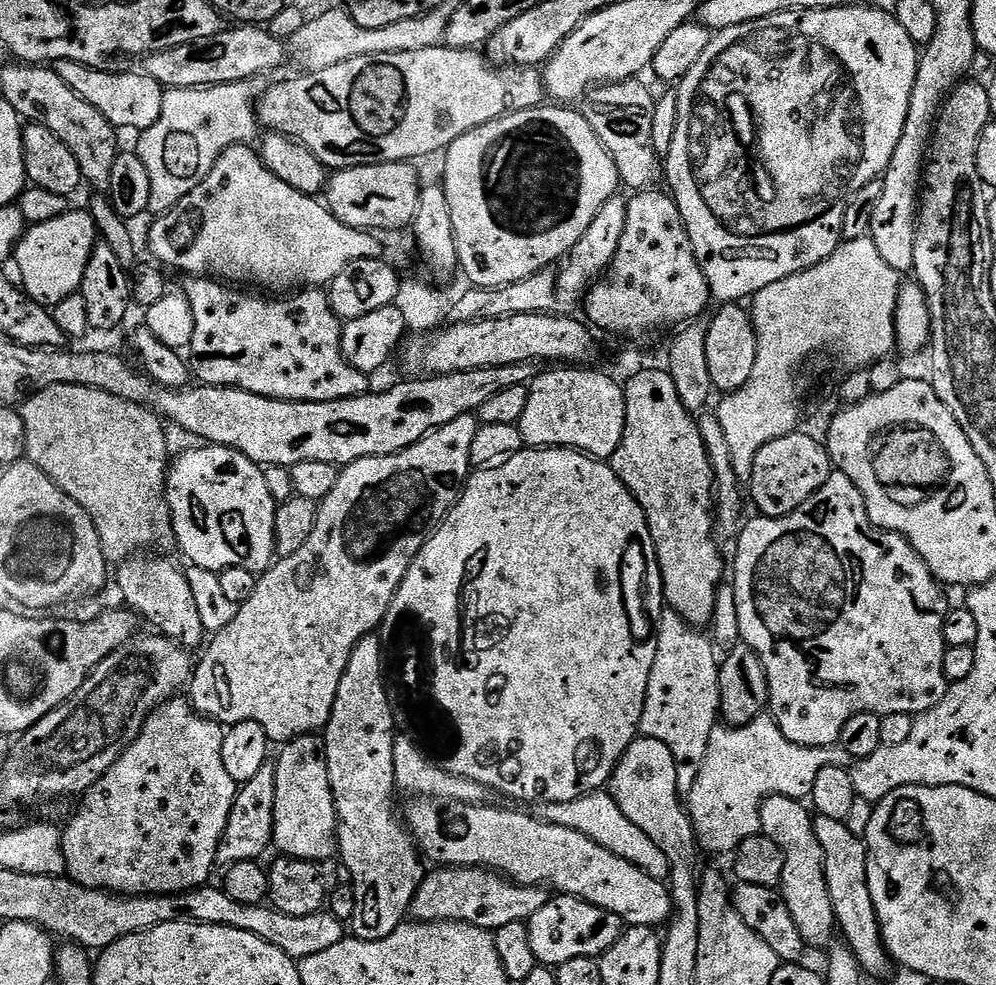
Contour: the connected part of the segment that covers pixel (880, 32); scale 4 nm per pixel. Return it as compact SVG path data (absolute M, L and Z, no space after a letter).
M863 3L849 8L831 8L830 10L798 10L774 14L774 24L768 26L788 26L800 28L810 36L818 36L824 44L832 48L832 55L837 69L845 75L852 70L852 136L853 143L860 144L866 160L860 167L859 176L855 178L854 195L868 183L883 177L888 171L890 158L894 158L894 150L898 146L898 138L902 138L902 130L906 126L906 118L910 110L910 94L916 81L918 63L918 46L906 34L895 15L891 11L883 12L880 8L867 8Z

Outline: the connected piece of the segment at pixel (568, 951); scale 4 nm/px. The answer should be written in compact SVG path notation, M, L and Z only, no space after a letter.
M564 893L551 897L546 906L542 906L526 923L530 946L537 961L551 968L557 968L572 958L601 957L624 933L624 922L620 916Z

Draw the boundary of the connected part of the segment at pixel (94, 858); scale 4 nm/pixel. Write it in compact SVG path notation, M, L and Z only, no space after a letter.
M173 698L160 705L144 723L144 729L140 731L140 737L137 738L131 747L127 748L110 766L110 770L99 780L93 788L83 793L80 809L76 812L76 817L69 822L68 828L63 829L64 833L64 856L68 859L68 864L78 866L78 881L85 884L87 888L102 888L110 892L123 892L125 894L151 894L154 892L185 892L187 888L199 888L209 883L208 875L216 864L216 851L220 845L220 839L224 833L218 830L214 838L202 836L198 832L198 798L202 800L202 790L208 786L210 776L214 774L224 774L230 776L226 771L226 766L222 762L222 742L224 741L225 729L214 720L209 720L207 716L201 716L187 699Z

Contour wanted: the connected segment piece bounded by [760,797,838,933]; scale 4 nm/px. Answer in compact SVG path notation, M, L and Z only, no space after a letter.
M768 797L766 809L760 809L760 832L768 836L782 850L786 858L786 870L782 870L779 891L787 903L800 932L837 931L836 911L830 902L830 890L826 890L826 866L824 851L818 846L818 834L814 834L814 816L803 803L788 797Z

